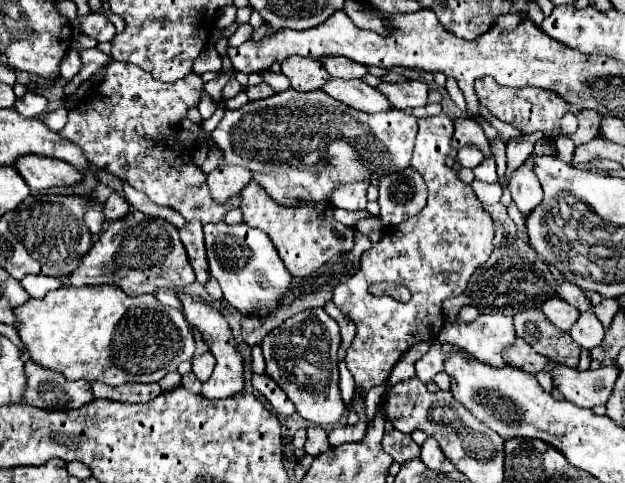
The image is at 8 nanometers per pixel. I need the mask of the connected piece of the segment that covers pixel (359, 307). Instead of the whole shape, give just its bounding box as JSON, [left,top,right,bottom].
[332,113,494,397]

